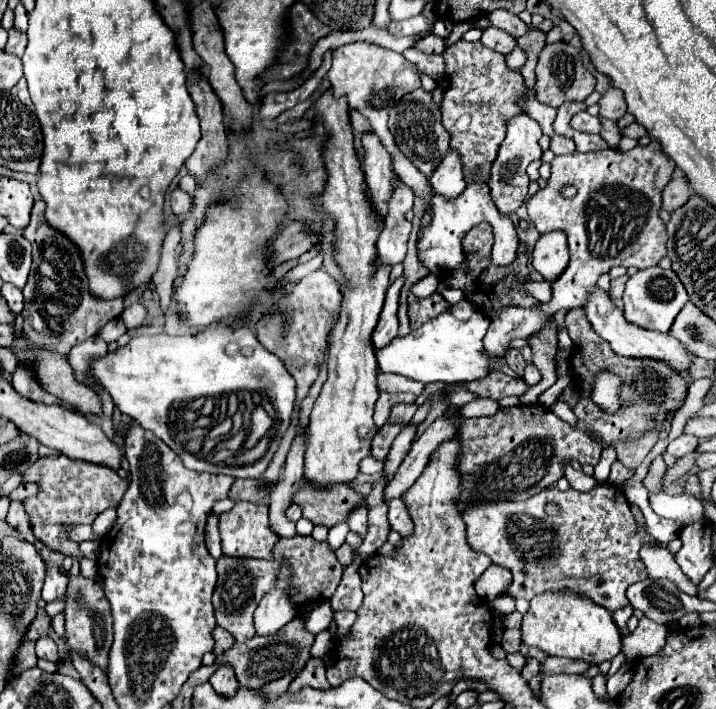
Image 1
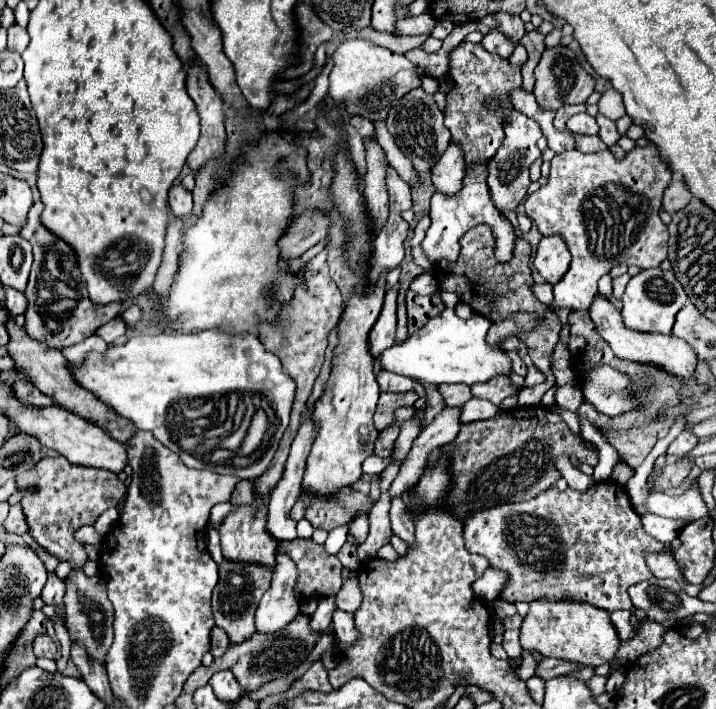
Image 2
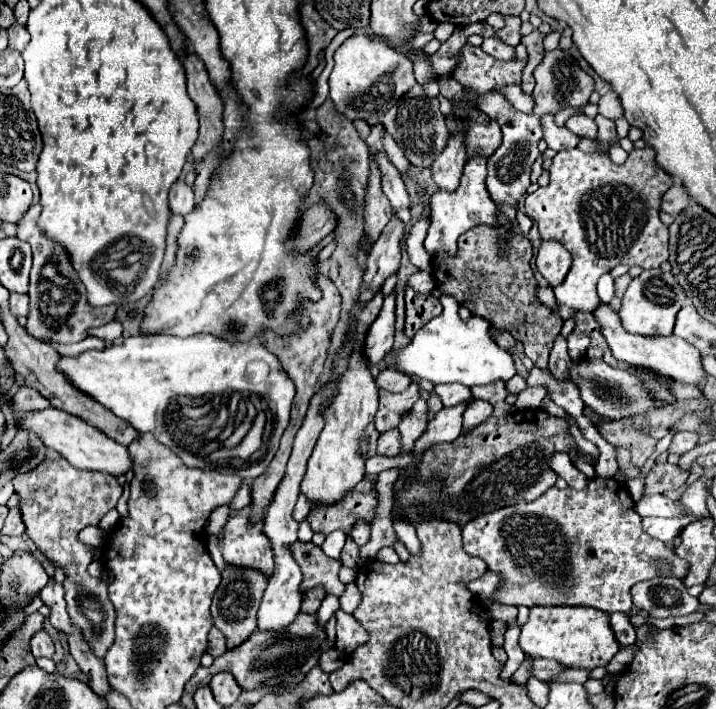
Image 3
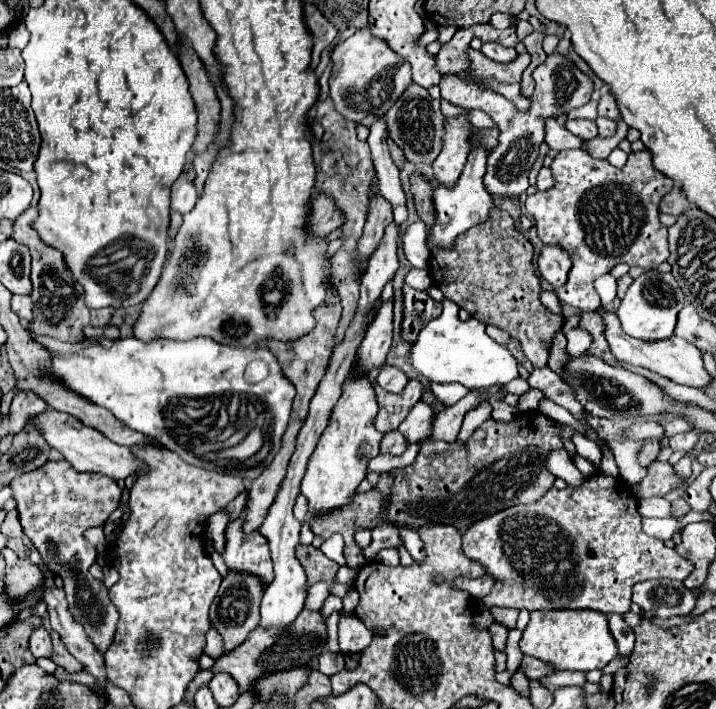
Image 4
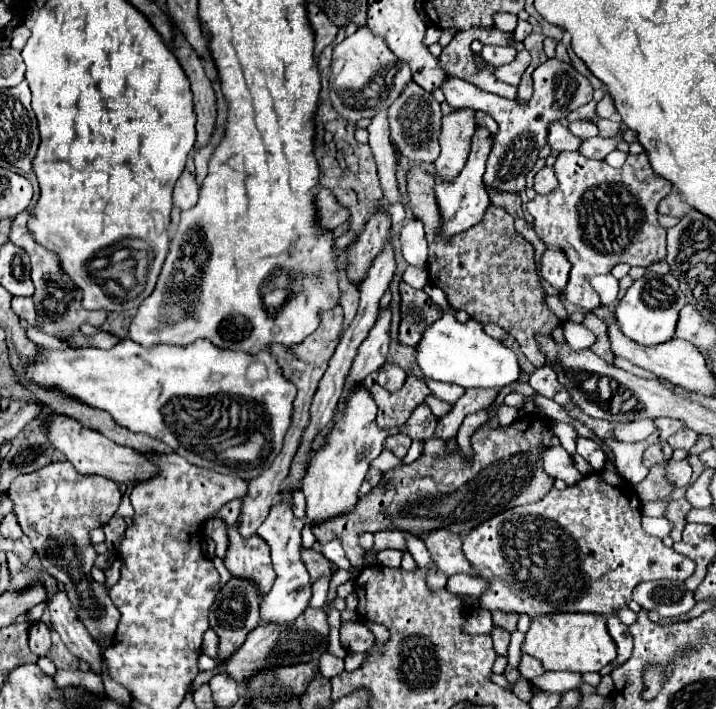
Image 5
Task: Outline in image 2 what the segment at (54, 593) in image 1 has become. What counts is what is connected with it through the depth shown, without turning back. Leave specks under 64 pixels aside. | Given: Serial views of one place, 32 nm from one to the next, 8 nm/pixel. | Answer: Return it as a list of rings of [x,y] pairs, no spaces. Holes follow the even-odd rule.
[[[48,574],[48,582],[42,590],[42,600],[44,604],[54,604],[58,610],[56,614],[50,618],[52,624],[56,624],[58,620],[66,626],[66,612],[64,612],[64,580],[56,578],[56,574]]]

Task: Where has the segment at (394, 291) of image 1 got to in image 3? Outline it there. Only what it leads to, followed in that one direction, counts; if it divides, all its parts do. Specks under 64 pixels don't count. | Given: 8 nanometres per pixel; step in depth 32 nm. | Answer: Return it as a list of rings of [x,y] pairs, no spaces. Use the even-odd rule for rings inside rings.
[[[394,294],[384,298],[382,310],[370,324],[364,338],[364,356],[370,366],[376,366],[392,350],[394,342]]]

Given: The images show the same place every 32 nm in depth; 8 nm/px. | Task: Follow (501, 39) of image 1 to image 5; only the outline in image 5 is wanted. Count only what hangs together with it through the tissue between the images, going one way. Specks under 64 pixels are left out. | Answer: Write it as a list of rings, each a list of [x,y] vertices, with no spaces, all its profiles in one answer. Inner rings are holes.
[[[484,46],[480,56],[488,66],[496,68],[496,66],[510,64],[514,60],[514,56],[516,56],[516,50],[512,46]]]

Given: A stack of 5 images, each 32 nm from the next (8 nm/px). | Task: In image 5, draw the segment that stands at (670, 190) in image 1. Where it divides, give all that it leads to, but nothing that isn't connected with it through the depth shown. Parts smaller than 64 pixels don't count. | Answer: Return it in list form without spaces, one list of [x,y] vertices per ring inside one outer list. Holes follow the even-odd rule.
[[[672,190],[672,192],[658,204],[658,214],[668,214],[668,216],[676,216],[676,218],[682,218],[688,210],[690,210],[690,206],[682,200],[682,196],[678,196],[676,190]]]

